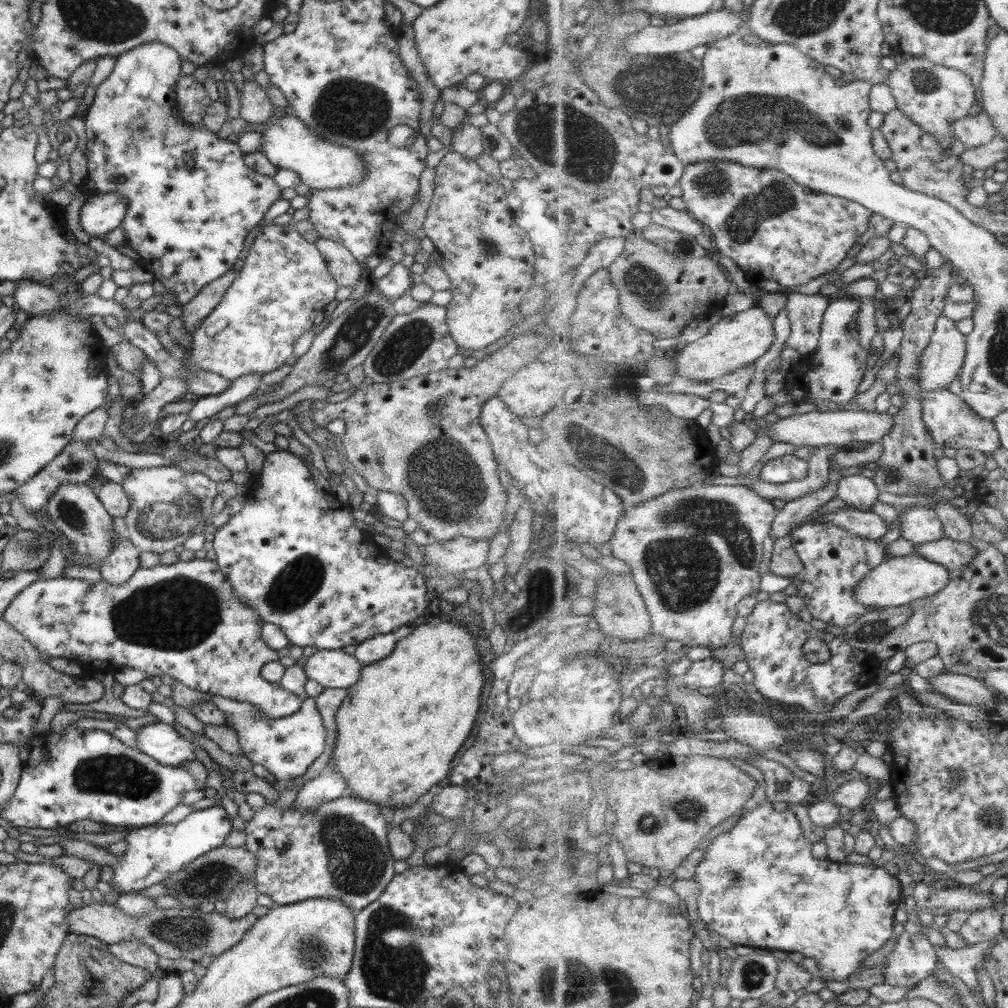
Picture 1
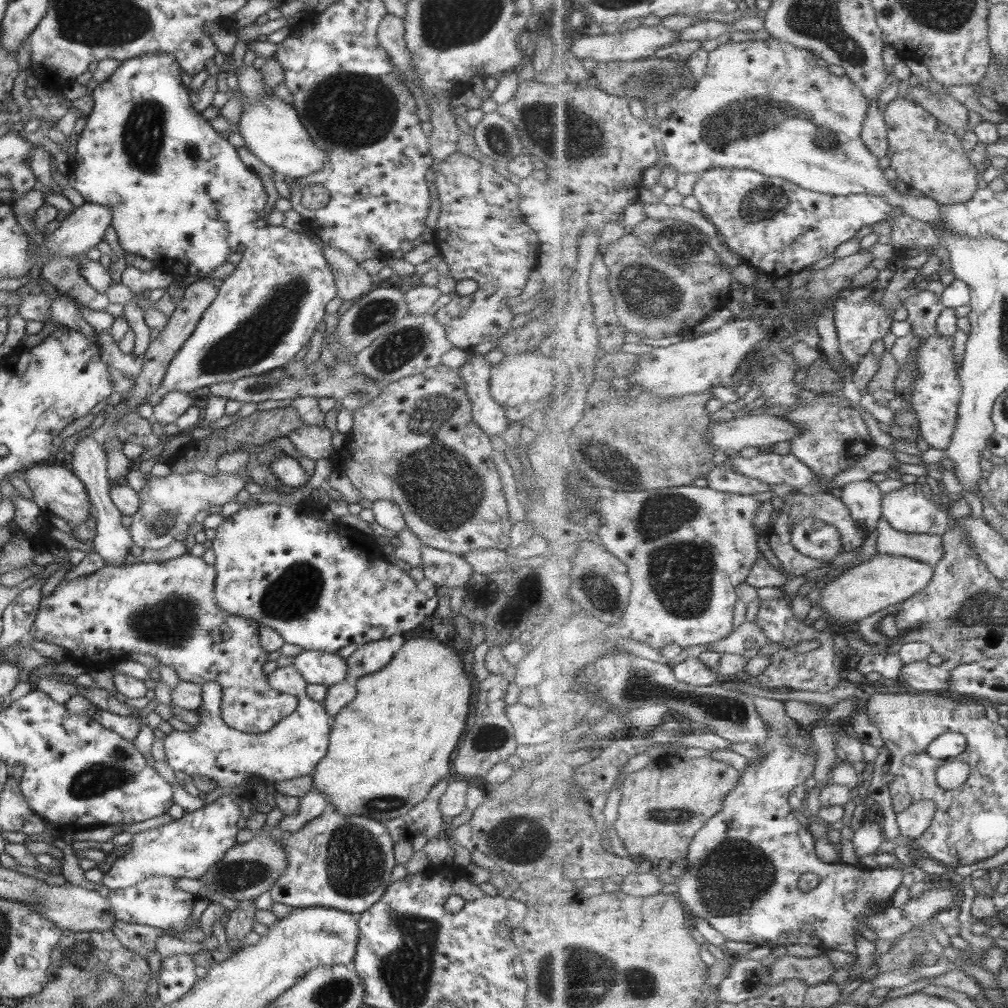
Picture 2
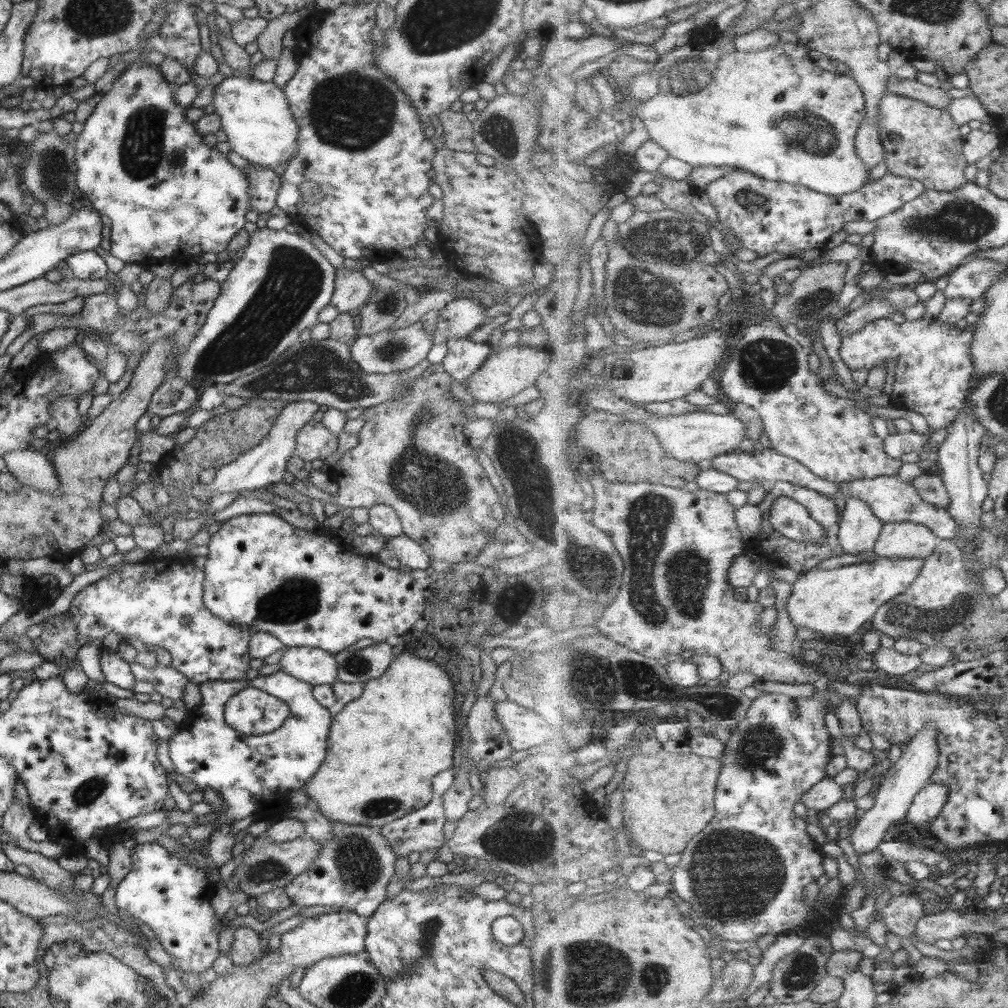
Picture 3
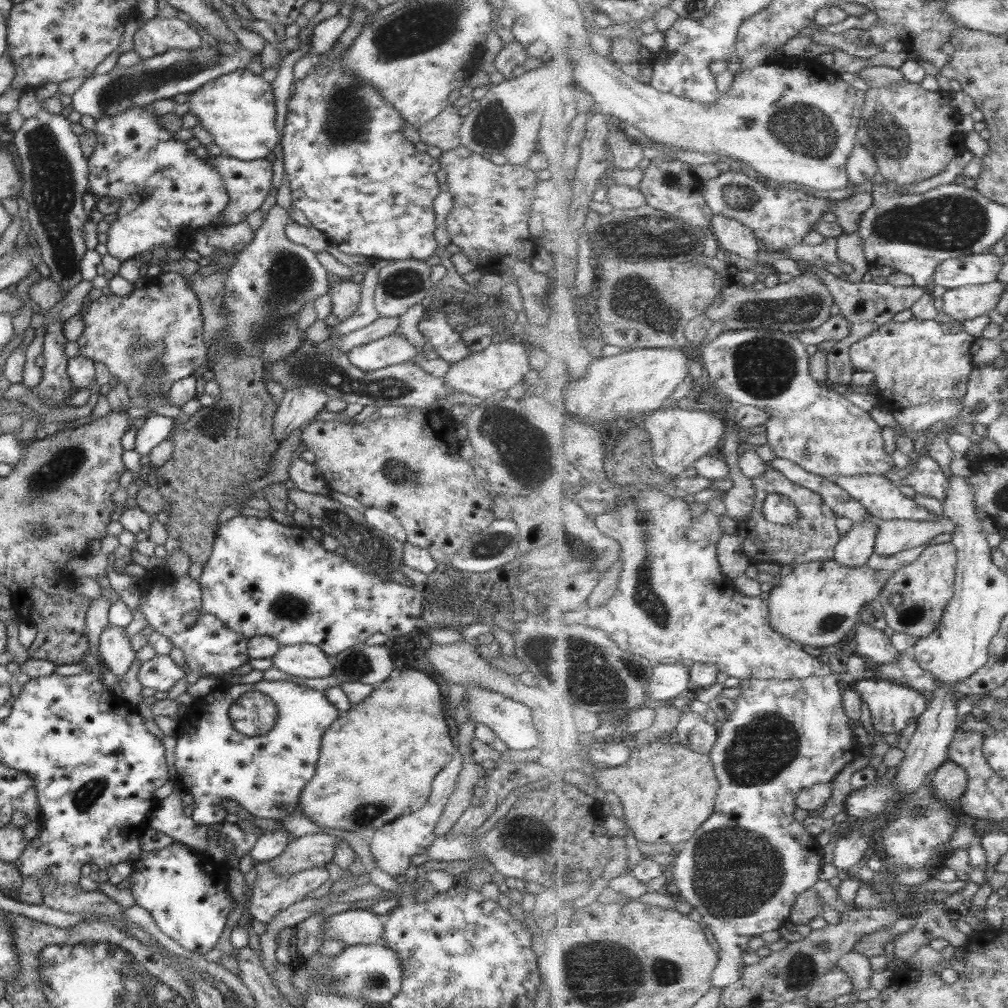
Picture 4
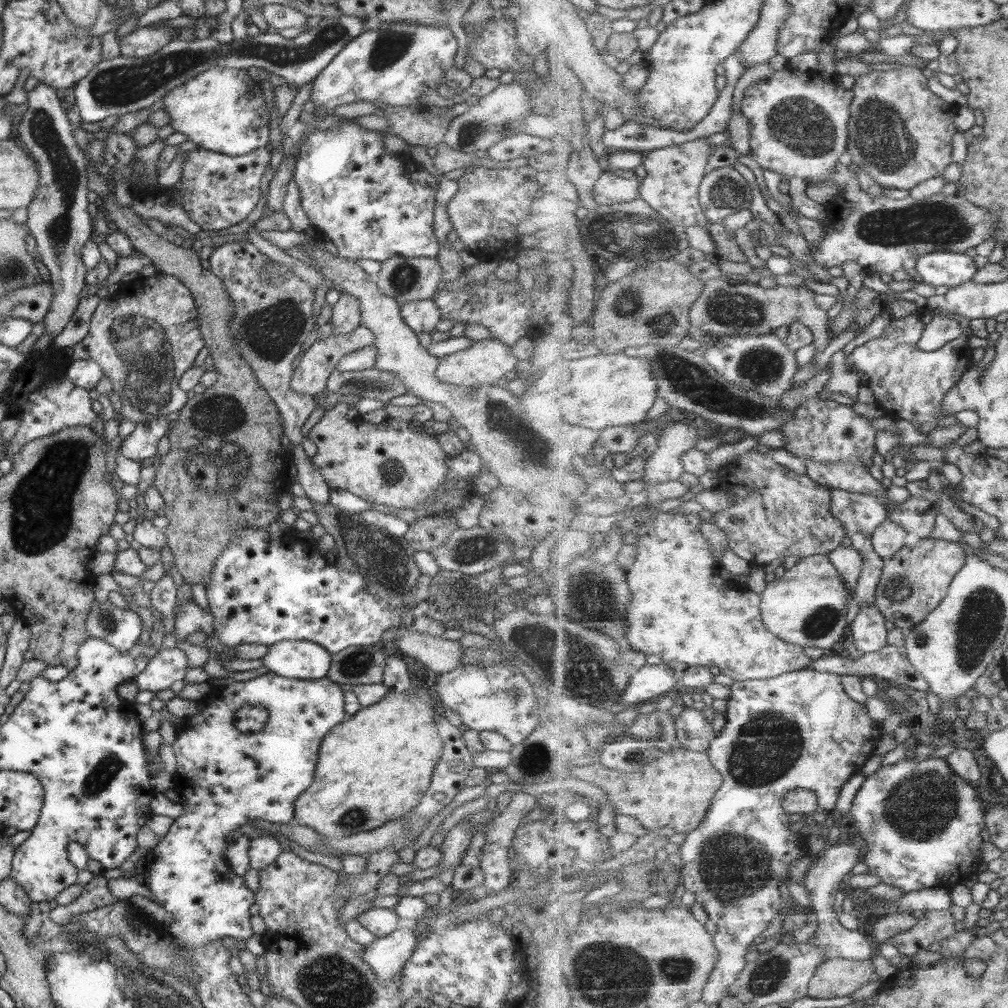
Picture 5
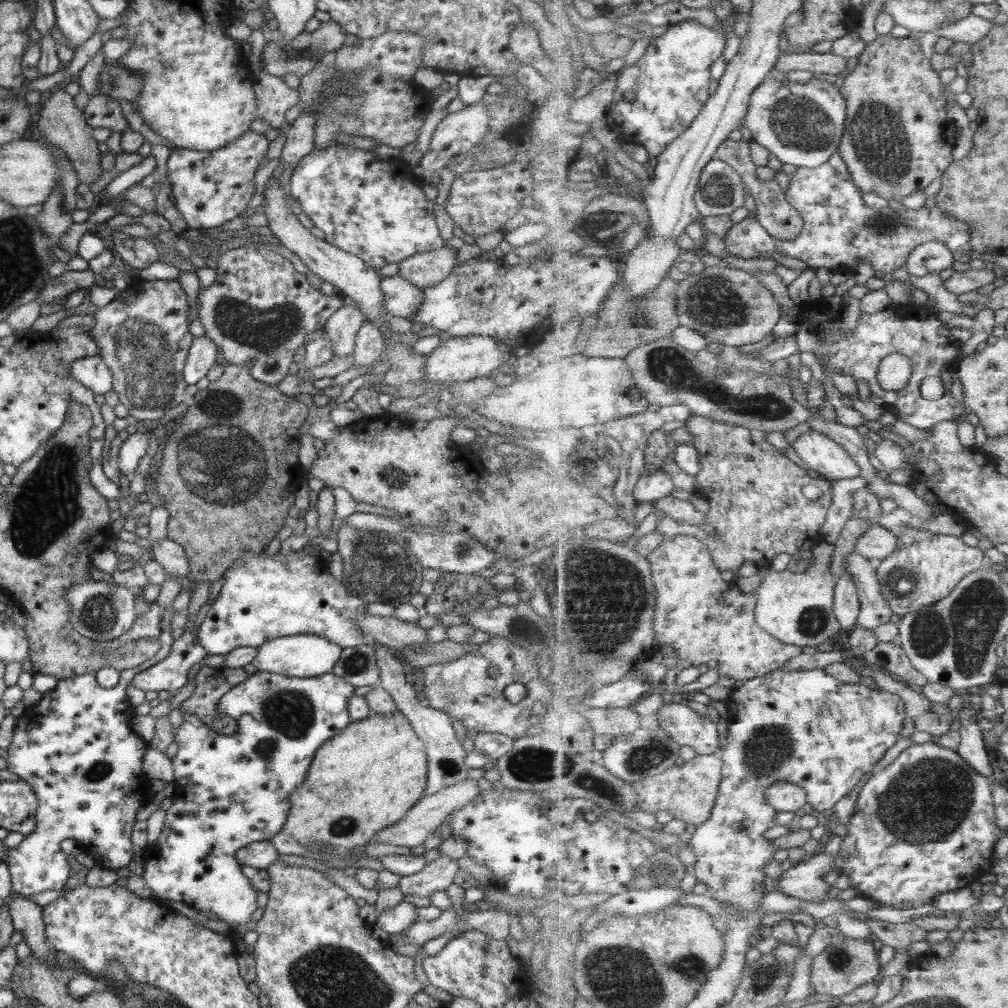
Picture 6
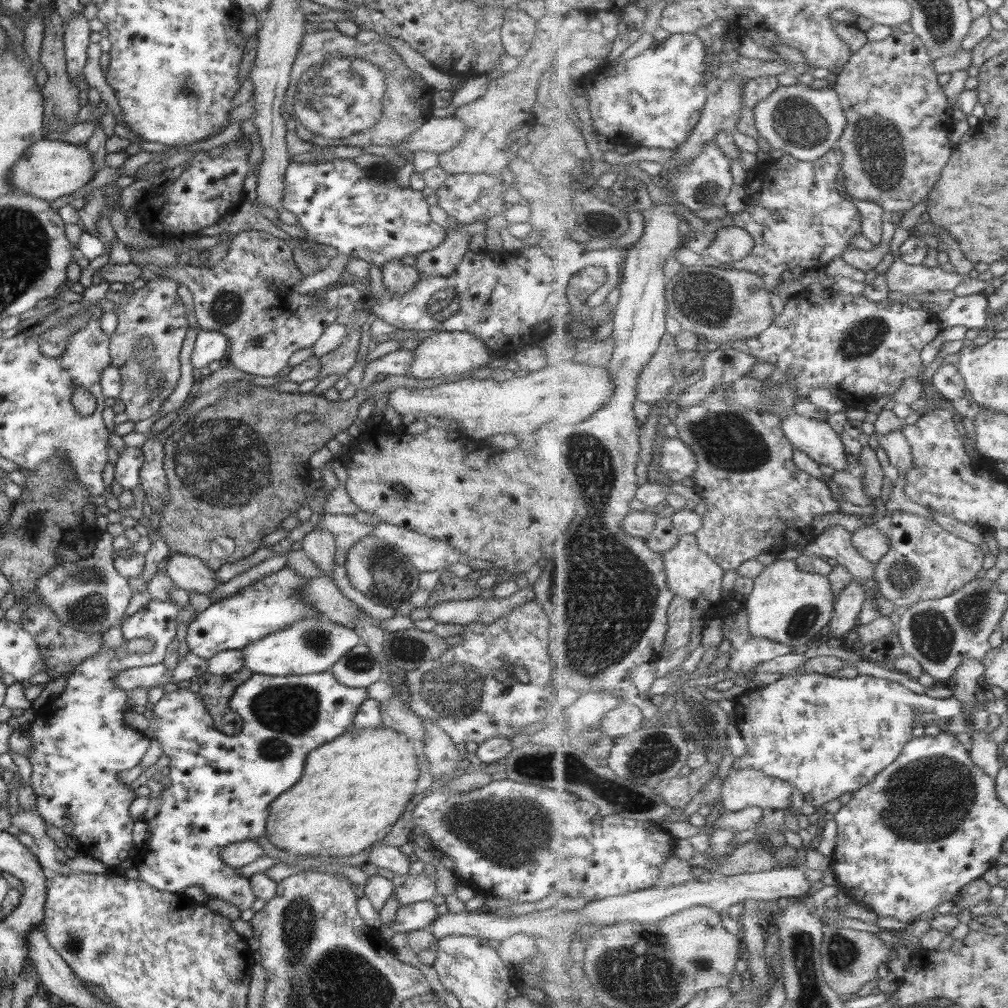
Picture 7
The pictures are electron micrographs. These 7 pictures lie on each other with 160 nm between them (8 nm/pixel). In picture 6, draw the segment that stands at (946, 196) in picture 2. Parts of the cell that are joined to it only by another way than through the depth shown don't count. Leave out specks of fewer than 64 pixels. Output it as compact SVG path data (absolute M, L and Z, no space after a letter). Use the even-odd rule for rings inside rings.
M913 34L904 38L879 35L877 40L866 43L858 64L840 86L847 100L848 118L839 151L862 194L875 192L889 202L901 202L909 194L924 191L933 180L943 177L954 162L956 140L956 126L948 114L948 97L943 93L943 88L947 87Z

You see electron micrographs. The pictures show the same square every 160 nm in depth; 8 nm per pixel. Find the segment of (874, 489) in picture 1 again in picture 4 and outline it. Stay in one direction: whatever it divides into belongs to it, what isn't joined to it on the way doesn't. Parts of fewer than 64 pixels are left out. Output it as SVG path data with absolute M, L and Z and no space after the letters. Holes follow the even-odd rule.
M869 519L862 523L853 522L850 531L837 543L834 559L848 567L867 567L869 556L875 550L877 533L877 522Z

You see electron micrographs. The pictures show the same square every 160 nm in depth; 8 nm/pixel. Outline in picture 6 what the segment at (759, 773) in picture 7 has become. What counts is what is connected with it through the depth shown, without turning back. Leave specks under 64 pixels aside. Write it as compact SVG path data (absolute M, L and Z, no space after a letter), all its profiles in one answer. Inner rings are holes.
M776 782L768 788L768 803L779 812L797 812L808 802L808 792L792 782Z

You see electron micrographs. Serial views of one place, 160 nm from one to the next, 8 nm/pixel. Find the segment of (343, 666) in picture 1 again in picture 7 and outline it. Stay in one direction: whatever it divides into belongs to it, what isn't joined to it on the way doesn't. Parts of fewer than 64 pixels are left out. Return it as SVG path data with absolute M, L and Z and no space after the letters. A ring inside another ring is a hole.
M322 616L315 619L301 619L287 629L270 633L259 641L241 648L243 667L252 674L269 677L316 674L330 671L333 664L341 659L351 648L359 645L360 637L353 629L329 623Z

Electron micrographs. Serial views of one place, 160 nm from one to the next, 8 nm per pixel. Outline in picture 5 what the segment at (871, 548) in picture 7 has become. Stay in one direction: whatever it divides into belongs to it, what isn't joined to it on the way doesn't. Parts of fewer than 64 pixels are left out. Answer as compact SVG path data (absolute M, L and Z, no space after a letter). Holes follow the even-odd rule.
M893 519L884 520L872 536L873 548L884 560L897 554L905 546L908 530Z

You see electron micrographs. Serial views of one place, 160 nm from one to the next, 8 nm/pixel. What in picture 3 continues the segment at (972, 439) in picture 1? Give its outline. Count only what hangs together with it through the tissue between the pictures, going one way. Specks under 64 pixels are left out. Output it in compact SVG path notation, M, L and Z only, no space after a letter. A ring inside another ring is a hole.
M890 318L868 322L865 328L841 338L840 358L852 370L873 370L887 358L895 360L893 402L922 415L928 426L943 430L966 406L975 367L972 361L974 331L959 329L940 318L906 320L897 324Z

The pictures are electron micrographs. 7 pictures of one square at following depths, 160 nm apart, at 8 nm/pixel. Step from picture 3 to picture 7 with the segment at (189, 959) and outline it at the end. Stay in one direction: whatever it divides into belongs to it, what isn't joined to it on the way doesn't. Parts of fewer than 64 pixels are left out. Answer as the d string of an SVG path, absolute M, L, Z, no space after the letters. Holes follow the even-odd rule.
M330 671L321 674L288 675L287 677L269 677L261 674L252 674L246 682L237 686L233 694L229 697L228 707L235 714L238 714L242 720L241 732L229 737L227 734L215 730L211 717L207 714L197 693L189 692L181 686L175 692L165 693L161 696L157 702L154 702L152 709L153 717L150 718L150 728L145 732L145 735L158 742L163 752L162 754L169 757L170 761L167 767L167 775L171 779L171 786L163 788L161 791L158 807L159 811L153 819L147 821L149 838L147 842L144 842L137 848L134 865L138 872L138 880L145 882L145 884L155 890L179 895L183 895L185 889L189 886L198 886L208 899L217 898L217 900L225 900L225 902L229 902L231 906L235 906L239 911L251 908L251 903L256 899L256 896L251 891L248 878L239 874L237 869L227 866L221 860L220 850L231 843L241 842L247 839L253 840L253 838L257 838L257 836L264 836L264 832L266 831L265 821L269 814L268 808L270 808L271 802L273 802L281 792L285 792L301 778L301 770L303 770L303 764L305 764L305 756L307 756L313 748L318 748L323 744L327 744L327 742L333 741L333 739L341 736L345 731L352 728L354 711L357 710L357 707L366 698L367 690L342 686L340 683L337 683L337 680L333 678Z

